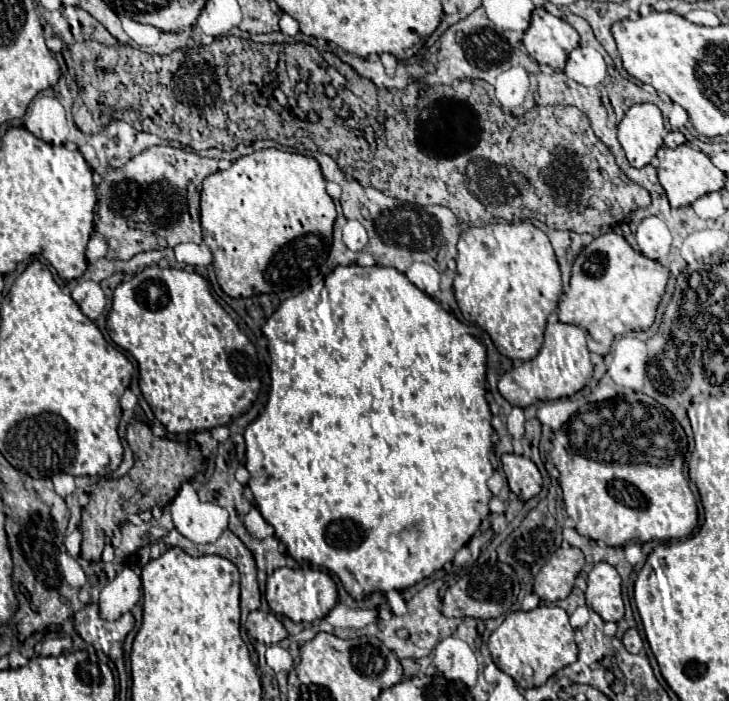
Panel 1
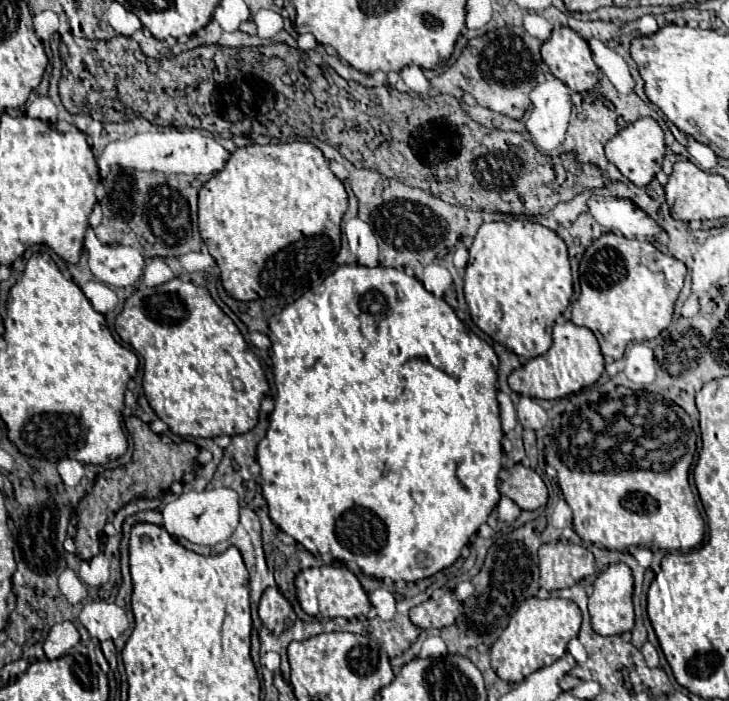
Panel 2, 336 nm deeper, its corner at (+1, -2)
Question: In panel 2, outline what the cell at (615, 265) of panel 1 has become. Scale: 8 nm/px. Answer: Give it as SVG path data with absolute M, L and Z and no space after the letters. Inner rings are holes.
M603 233L597 241L593 241L585 249L579 273L581 273L581 295L573 303L571 321L601 335L613 347L623 349L629 341L655 339L663 329L667 329L687 269L679 259L675 259L673 255L665 255L647 239L627 239L623 235Z

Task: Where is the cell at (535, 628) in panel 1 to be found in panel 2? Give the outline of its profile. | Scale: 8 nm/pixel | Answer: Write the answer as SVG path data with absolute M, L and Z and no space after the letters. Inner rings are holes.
M529 597L513 613L507 629L493 643L491 667L503 681L519 683L537 669L547 667L557 659L561 659L567 651L567 643L573 637L577 637L579 627L581 627L581 611L573 601L559 597L549 597L549 599Z

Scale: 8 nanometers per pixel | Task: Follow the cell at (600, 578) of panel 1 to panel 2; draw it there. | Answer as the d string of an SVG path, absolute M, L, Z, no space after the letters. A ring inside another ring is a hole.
M615 563L607 567L593 583L593 595L589 597L589 613L593 629L599 635L621 635L635 627L633 611L633 573L625 563Z

